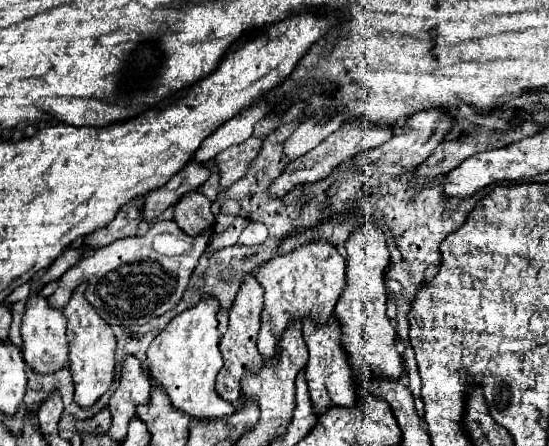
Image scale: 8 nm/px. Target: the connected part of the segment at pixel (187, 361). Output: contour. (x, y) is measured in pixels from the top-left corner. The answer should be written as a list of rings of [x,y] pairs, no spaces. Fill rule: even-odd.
[[[203,296],[193,308],[177,314],[147,348],[149,376],[167,390],[171,404],[205,420],[233,414],[233,404],[215,392],[215,378],[223,366],[217,314],[219,302],[215,302],[215,296]]]

